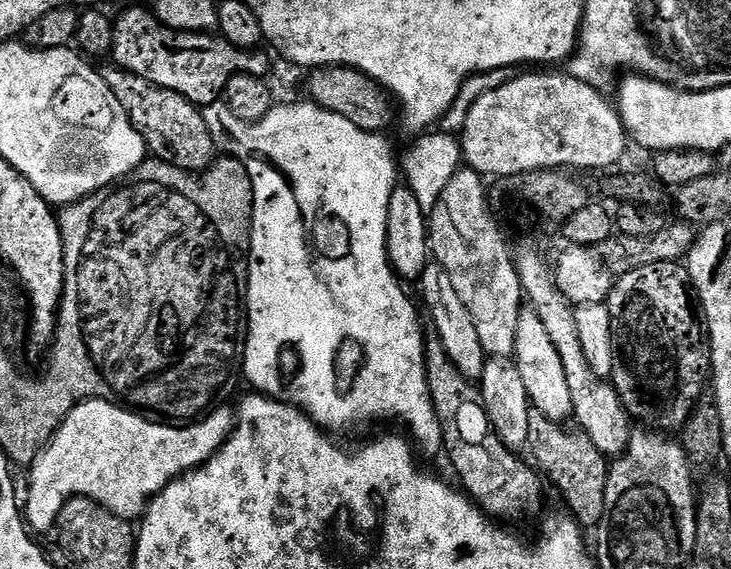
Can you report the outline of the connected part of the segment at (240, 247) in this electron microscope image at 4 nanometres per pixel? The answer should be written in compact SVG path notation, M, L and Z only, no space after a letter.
M220 158L207 168L202 175L187 172L178 166L170 166L165 160L145 159L138 171L143 177L156 179L160 184L169 185L180 193L188 195L205 212L212 216L216 227L223 232L223 241L227 242L240 258L251 257L252 254L252 211L254 210L254 186L246 166L241 160Z

